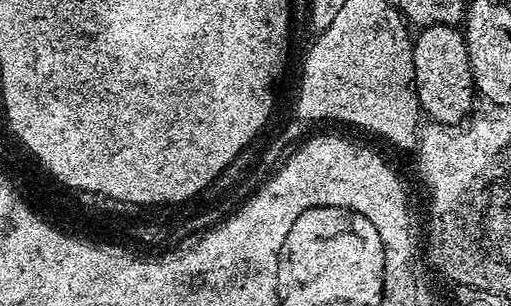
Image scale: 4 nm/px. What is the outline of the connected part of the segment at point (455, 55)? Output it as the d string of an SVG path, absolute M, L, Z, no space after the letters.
M427 24L419 32L422 33L413 37L412 62L415 93L421 111L427 117L430 115L429 119L433 123L461 125L471 115L469 112L476 101L466 37L453 24Z

